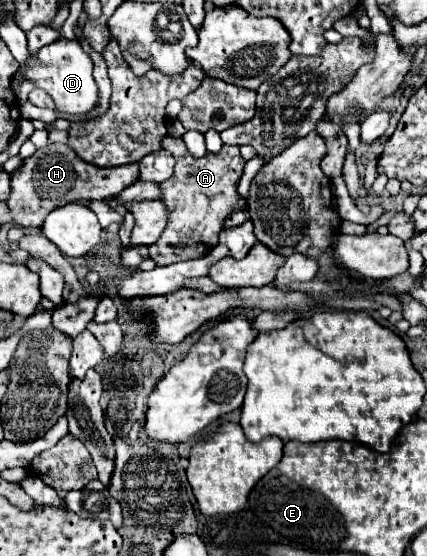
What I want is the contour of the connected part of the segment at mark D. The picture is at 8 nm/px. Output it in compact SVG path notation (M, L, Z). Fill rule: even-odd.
M59 38L57 42L43 46L35 56L27 60L25 80L33 80L37 88L45 90L53 100L57 110L67 114L85 114L97 102L97 84L93 80L93 60L79 46L77 40Z

